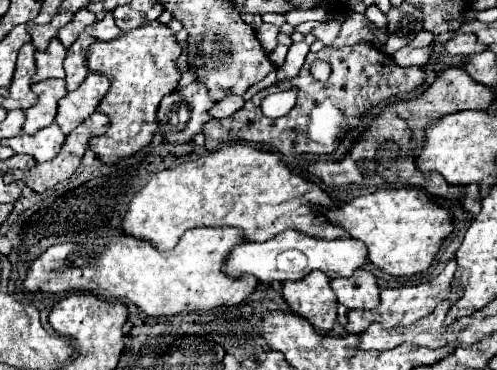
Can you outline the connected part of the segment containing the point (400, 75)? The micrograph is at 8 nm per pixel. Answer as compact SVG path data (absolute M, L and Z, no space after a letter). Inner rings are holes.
M360 41L352 47L332 49L324 47L318 53L308 53L306 63L300 69L300 75L272 85L260 93L256 93L250 101L244 103L240 111L226 119L212 119L204 125L206 149L214 151L226 143L248 143L260 149L278 151L282 155L302 155L302 153L332 153L336 151L338 143L346 137L350 129L358 127L358 119L368 113L370 107L376 107L382 101L390 101L398 95L412 93L426 81L426 73L422 67L400 67L392 55L386 55L382 49L374 47L372 43ZM314 59L326 59L332 65L332 75L326 83L316 81L310 75L310 63ZM298 87L298 103L296 107L282 119L266 119L260 111L260 101L278 91L288 91Z

